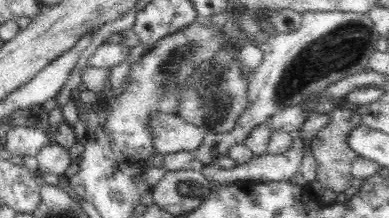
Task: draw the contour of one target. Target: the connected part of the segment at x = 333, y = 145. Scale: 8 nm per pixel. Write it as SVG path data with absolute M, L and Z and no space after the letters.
M339 108L333 109L333 115L330 122L324 127L314 139L311 140L312 152L314 158L318 162L316 169L317 181L329 190L334 190L336 194L344 192L352 186L353 176L351 174L352 162L358 158L358 154L354 153L345 142L346 135L360 127L362 121L360 120L360 113L351 113Z

